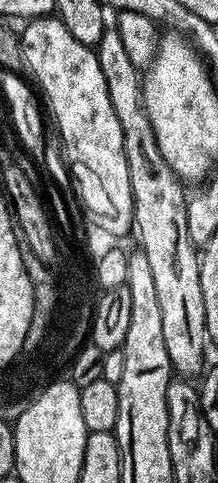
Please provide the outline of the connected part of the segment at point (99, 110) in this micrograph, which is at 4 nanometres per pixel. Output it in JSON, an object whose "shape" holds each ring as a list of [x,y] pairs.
{"shape":[[[55,17],[29,19],[23,27],[24,32],[20,31],[18,35],[23,51],[23,66],[34,80],[54,120],[54,131],[60,134],[56,135],[62,144],[63,158],[66,160],[66,166],[74,180],[74,189],[76,185],[80,203],[84,206],[89,221],[108,235],[124,235],[127,231],[131,232],[134,227],[134,197],[130,189],[130,169],[126,165],[122,125],[118,125],[114,105],[110,105],[106,77],[102,77],[102,65],[98,65],[95,50],[87,47],[82,41],[77,41],[70,34],[70,29],[66,29],[66,25],[62,25],[62,21]]]}

